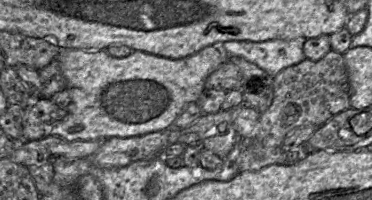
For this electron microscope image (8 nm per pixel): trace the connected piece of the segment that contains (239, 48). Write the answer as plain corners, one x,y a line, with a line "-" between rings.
298,37
292,40
275,39
264,42
228,41
223,43
223,47
229,56
242,57
274,77
285,68
296,65
306,59
303,51
306,40
304,37

